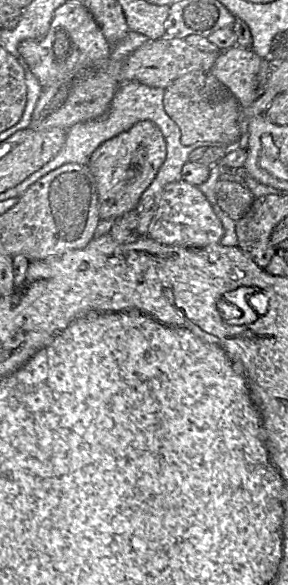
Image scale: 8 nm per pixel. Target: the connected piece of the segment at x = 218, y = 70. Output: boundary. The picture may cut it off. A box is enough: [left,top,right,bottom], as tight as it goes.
[210,45,262,110]

